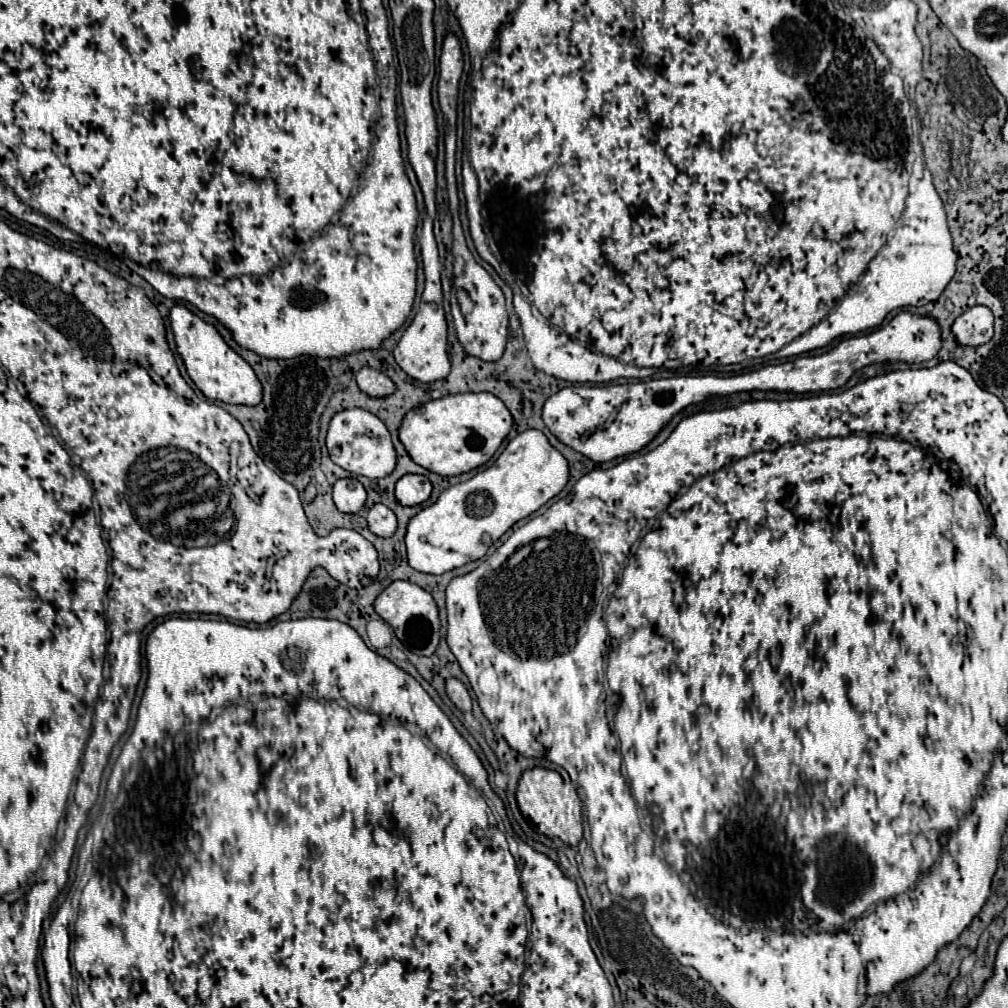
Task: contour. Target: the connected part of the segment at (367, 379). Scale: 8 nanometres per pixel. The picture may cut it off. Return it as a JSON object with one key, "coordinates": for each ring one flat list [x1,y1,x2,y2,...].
{"coordinates":[[363,367,357,373,357,385,361,387,363,393,371,395,371,397,383,397,383,395,391,395,395,391,395,385,389,377,385,377,383,371,371,369,371,367]]}

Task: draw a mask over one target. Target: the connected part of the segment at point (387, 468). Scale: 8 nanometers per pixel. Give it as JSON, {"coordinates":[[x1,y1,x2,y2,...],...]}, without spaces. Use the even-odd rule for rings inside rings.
{"coordinates":[[345,409,331,419,327,431,327,449,333,463,369,479,387,477,389,473,393,473,397,463,397,451,385,423,365,409]]}

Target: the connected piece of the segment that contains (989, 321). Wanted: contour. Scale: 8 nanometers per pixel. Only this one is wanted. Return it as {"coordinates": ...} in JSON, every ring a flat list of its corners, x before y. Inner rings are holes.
{"coordinates":[[975,305,953,323,953,335,961,345,983,345,993,337,993,313,985,305]]}

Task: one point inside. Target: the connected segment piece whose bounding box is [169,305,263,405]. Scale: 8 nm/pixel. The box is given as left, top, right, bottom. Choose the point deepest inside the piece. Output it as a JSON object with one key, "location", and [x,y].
{"location":[221,374]}

